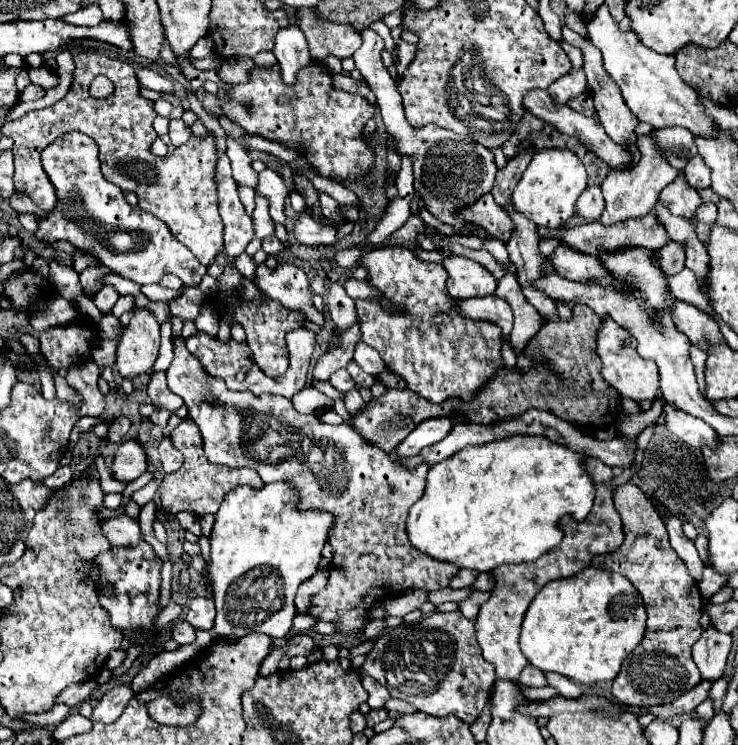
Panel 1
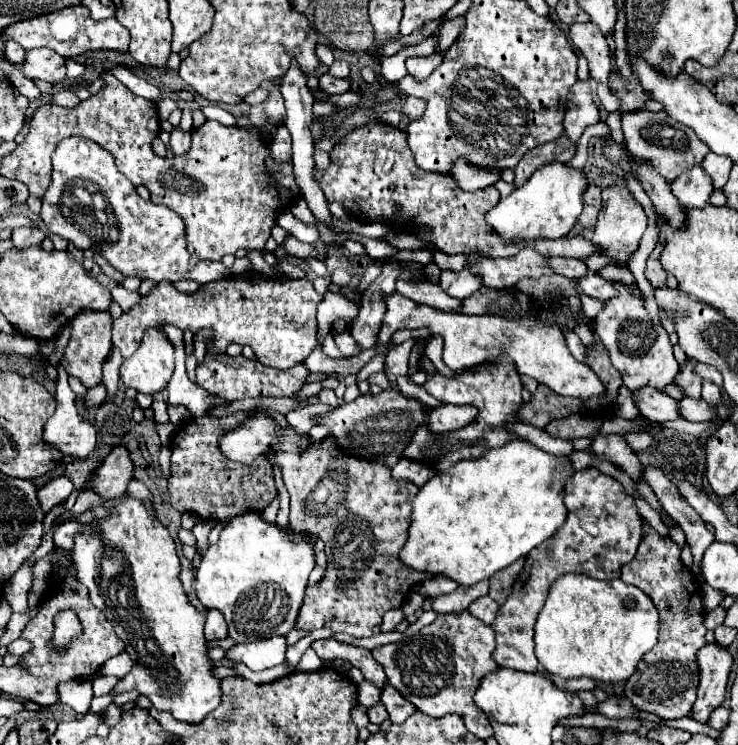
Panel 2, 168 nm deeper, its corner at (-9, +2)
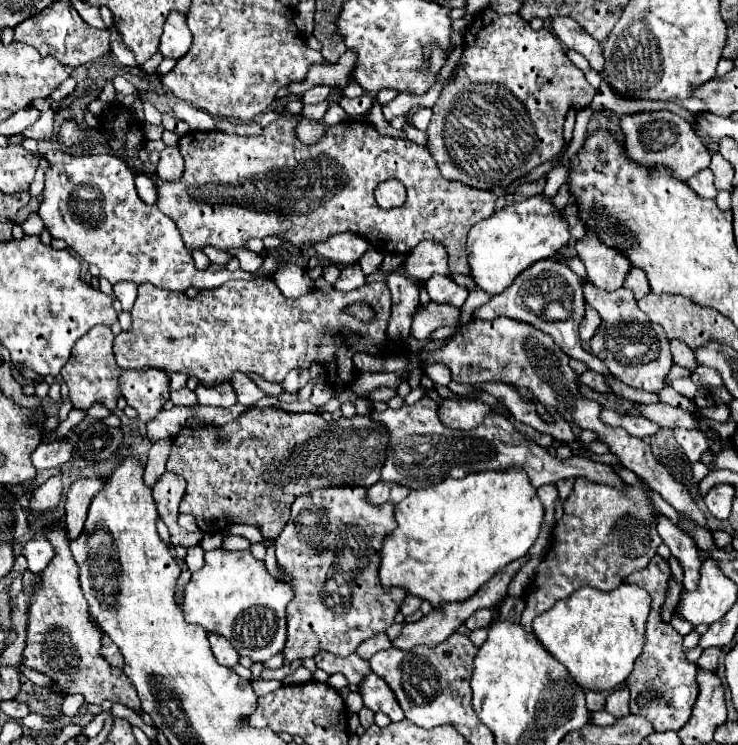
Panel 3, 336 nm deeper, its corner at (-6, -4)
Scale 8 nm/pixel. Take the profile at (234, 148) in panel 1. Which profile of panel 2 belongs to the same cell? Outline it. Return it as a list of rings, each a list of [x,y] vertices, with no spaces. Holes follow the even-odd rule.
[[[207,105],[207,107],[201,107],[201,111],[205,113],[207,119],[215,119],[215,121],[225,123],[229,127],[235,127],[237,125],[237,119],[229,111],[225,111],[223,107],[219,107],[219,105]]]

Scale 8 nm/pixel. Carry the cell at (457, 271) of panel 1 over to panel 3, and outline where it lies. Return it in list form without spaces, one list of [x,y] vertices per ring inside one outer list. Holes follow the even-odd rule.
[[[434,275],[426,281],[426,289],[432,301],[436,303],[448,303],[454,307],[462,307],[466,297],[468,297],[468,289],[456,285],[448,275]]]

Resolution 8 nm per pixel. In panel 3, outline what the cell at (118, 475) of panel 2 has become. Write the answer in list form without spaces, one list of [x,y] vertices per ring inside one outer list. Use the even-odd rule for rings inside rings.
[[[78,479],[72,483],[72,487],[66,493],[66,515],[64,515],[64,523],[66,523],[66,535],[68,541],[76,539],[82,533],[84,521],[86,521],[86,511],[88,511],[88,503],[92,501],[92,497],[100,491],[100,487],[104,485],[102,479]]]

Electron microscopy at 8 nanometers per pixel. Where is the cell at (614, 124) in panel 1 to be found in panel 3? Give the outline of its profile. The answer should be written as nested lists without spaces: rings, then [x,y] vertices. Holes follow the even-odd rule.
[[[556,17],[550,19],[550,31],[560,39],[564,47],[570,47],[578,53],[582,53],[590,67],[596,71],[602,71],[604,67],[604,57],[602,57],[602,47],[596,39],[592,39],[572,17]]]

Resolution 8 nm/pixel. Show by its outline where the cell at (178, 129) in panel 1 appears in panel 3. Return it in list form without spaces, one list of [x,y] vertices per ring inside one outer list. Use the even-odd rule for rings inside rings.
[[[166,147],[160,153],[160,161],[156,165],[156,175],[162,181],[176,181],[184,173],[184,161],[178,147]]]

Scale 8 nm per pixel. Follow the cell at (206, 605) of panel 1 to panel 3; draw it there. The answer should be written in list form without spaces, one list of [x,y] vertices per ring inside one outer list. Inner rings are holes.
[[[208,635],[208,639],[210,639],[212,653],[214,653],[214,657],[216,657],[216,661],[218,661],[220,665],[224,665],[224,667],[234,667],[234,665],[238,665],[240,655],[230,647],[230,643],[226,643],[224,637],[220,637],[220,635]]]

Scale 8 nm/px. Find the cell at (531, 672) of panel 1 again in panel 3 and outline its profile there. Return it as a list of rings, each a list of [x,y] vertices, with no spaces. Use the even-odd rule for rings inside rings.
[[[586,691],[586,705],[590,711],[600,711],[606,705],[606,693],[598,691]]]

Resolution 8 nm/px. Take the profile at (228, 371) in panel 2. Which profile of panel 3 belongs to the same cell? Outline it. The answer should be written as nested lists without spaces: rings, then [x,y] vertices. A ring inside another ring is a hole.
[[[224,383],[216,389],[206,389],[206,387],[198,385],[196,397],[198,397],[200,405],[212,405],[212,407],[232,407],[236,403],[236,393],[230,383]]]

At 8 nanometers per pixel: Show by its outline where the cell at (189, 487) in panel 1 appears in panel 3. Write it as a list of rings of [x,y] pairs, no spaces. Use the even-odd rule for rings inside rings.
[[[264,407],[264,409],[248,409],[236,421],[226,423],[222,427],[212,427],[212,425],[210,427],[202,427],[202,425],[184,427],[182,433],[172,443],[172,451],[170,451],[170,457],[168,457],[168,471],[176,473],[176,475],[182,475],[186,479],[186,495],[184,495],[184,499],[180,503],[180,513],[194,515],[200,531],[216,533],[216,531],[222,531],[230,523],[248,523],[248,525],[254,525],[254,527],[260,529],[264,541],[272,541],[286,527],[286,523],[290,519],[290,507],[292,507],[296,497],[312,493],[314,489],[320,489],[320,487],[344,487],[344,485],[350,485],[350,487],[352,485],[356,485],[356,487],[370,487],[370,485],[374,485],[380,479],[380,469],[384,465],[386,445],[388,445],[386,429],[382,425],[378,425],[376,421],[372,421],[370,417],[360,417],[360,415],[356,415],[354,419],[340,417],[338,423],[334,423],[334,421],[326,423],[320,413],[302,413],[302,415],[298,415],[298,413],[288,413],[288,411],[274,409],[274,407]],[[218,435],[222,435],[224,441],[220,441]]]

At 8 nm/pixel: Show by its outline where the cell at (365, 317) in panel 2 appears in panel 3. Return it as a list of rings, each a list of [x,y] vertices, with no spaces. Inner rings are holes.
[[[424,241],[412,249],[404,263],[408,275],[415,281],[426,281],[432,275],[448,275],[448,253],[436,241]]]

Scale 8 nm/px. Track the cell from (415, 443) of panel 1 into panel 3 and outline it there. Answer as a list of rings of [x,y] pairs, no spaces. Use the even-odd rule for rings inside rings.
[[[444,399],[444,405],[440,407],[438,415],[440,415],[440,421],[446,427],[452,427],[452,429],[474,429],[474,427],[478,427],[484,421],[484,417],[490,411],[492,409],[488,405],[484,405],[482,401]]]

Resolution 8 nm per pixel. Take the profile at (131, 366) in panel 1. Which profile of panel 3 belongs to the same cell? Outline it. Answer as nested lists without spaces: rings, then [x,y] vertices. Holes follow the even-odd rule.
[[[126,369],[120,379],[122,395],[132,409],[136,409],[138,419],[148,423],[152,421],[170,399],[168,373],[160,369],[130,371]]]

